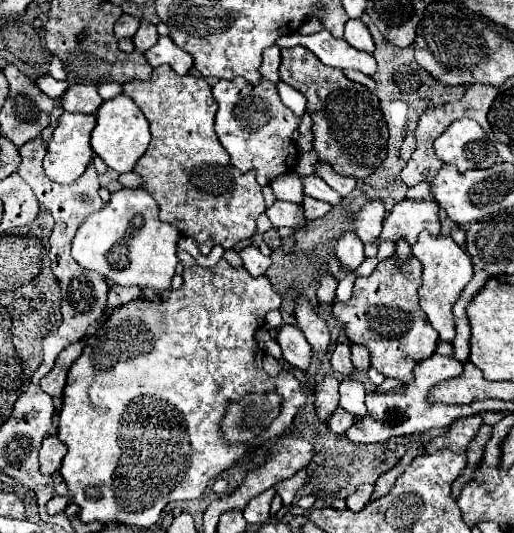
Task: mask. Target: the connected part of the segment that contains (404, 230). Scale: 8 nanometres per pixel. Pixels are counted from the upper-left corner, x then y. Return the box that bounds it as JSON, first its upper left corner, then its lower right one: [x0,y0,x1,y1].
[365,199,441,257]

